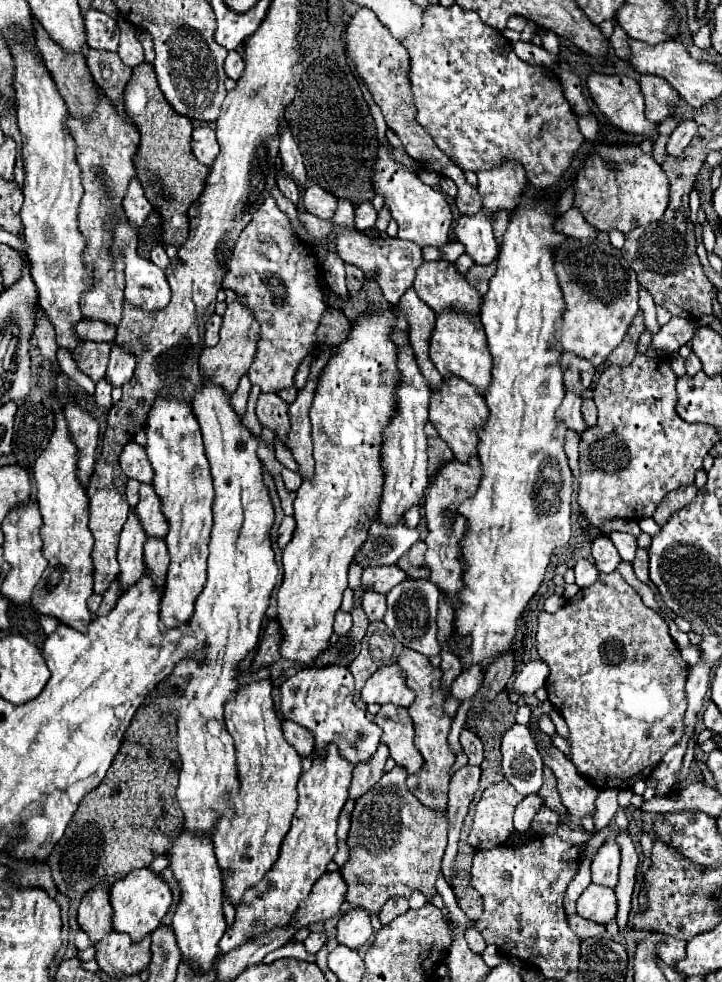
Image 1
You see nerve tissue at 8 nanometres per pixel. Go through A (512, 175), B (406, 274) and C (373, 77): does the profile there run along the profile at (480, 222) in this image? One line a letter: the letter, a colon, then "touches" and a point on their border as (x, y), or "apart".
A: touches (489, 210)
B: apart
C: touches (472, 214)

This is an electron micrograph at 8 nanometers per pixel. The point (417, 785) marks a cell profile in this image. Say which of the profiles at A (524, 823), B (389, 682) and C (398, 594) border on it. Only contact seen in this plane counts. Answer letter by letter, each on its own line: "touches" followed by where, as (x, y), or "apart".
A: apart
B: touches (407, 684)
C: touches (417, 651)

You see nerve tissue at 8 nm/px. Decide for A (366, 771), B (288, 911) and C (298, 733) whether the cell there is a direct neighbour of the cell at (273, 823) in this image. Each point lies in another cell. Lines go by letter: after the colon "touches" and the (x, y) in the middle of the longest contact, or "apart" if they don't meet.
A: apart
B: touches (280, 845)
C: touches (289, 741)

